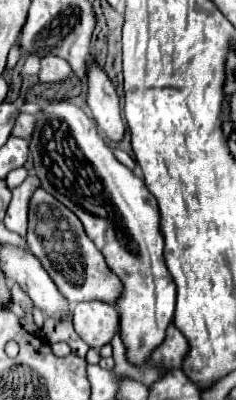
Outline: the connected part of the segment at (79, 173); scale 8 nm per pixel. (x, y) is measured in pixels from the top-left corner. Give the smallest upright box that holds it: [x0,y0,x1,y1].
[29,102,175,366]

